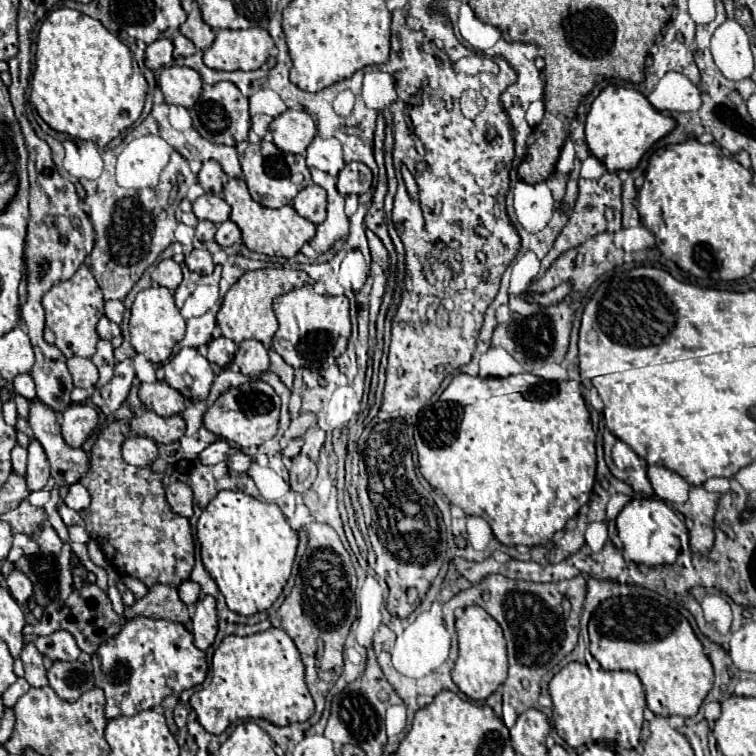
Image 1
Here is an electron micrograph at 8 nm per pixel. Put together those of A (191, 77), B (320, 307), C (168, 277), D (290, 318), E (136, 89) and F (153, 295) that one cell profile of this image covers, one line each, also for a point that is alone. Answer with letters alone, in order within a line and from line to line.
A
B D
C
E
F

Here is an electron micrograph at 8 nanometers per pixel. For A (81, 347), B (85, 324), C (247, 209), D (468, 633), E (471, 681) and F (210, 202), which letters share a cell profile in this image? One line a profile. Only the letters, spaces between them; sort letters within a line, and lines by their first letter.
A B
C
D E
F

